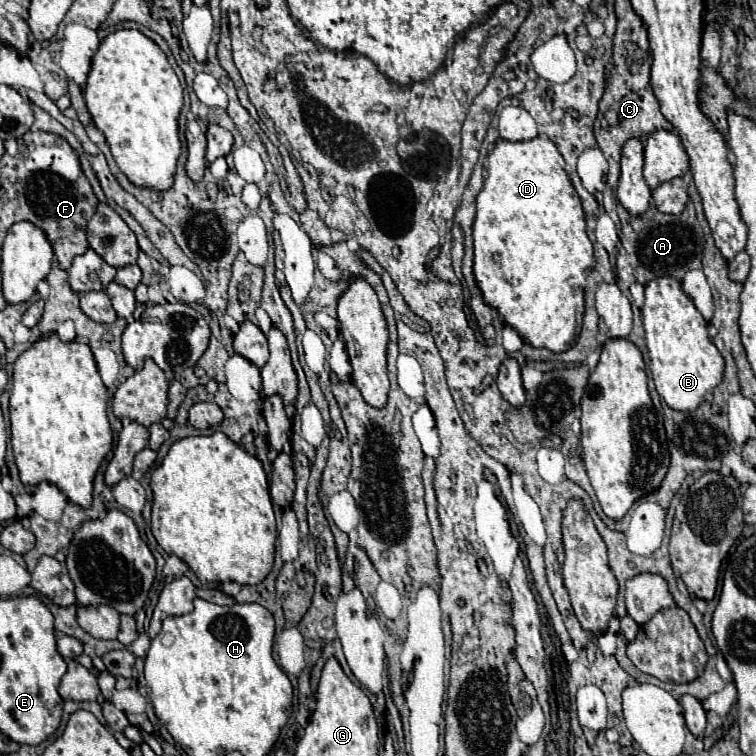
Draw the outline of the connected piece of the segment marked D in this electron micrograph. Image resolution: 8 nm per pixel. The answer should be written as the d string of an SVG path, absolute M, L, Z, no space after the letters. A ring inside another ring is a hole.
M533 138L529 142L509 142L509 140L499 140L495 144L495 150L489 154L489 166L487 166L487 176L483 182L483 190L477 194L475 198L475 206L477 206L477 214L475 214L475 222L473 222L473 252L475 252L475 260L473 260L473 276L475 282L479 286L479 290L483 292L483 300L487 306L495 308L503 322L507 326L511 326L513 330L517 330L517 334L523 338L523 342L535 346L535 348L547 348L551 352L565 352L573 346L579 328L583 324L583 286L585 286L585 278L589 274L589 270L593 270L595 266L595 256L593 256L593 244L587 238L585 232L585 218L583 218L583 208L581 208L581 200L579 194L575 192L565 168L565 160L561 158L557 146L549 140L549 138Z

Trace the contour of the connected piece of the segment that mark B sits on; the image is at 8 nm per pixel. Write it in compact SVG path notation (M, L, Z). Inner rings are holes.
M655 278L645 286L643 308L645 342L651 358L651 376L665 404L679 412L699 408L721 384L725 360L707 334L707 322L673 278Z

